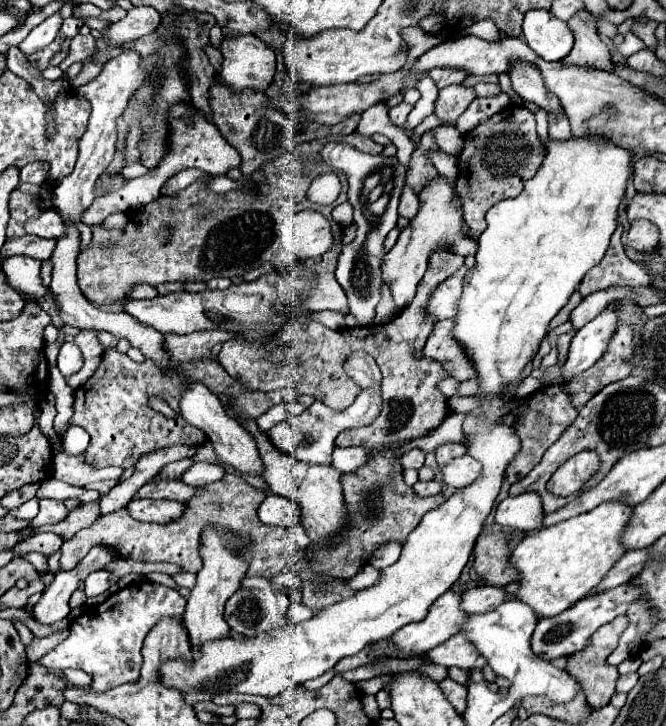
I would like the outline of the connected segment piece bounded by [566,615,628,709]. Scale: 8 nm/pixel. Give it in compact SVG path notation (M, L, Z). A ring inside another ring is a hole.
M618 615L618 619L610 621L610 623L604 625L602 629L598 629L598 631L590 637L590 643L588 643L582 651L578 651L578 653L574 653L574 655L568 657L566 671L568 671L570 675L574 675L574 677L578 679L578 683L582 683L582 691L584 691L586 701L588 701L588 705L590 705L592 709L600 709L600 707L608 705L608 703L610 703L610 697L616 693L618 671L616 671L614 665L608 665L608 663L606 663L606 657L616 649L618 639L620 639L620 635L626 631L626 627L628 627L626 615Z

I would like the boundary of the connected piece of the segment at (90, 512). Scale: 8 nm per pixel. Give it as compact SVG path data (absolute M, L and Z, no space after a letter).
M98 501L94 503L88 503L88 505L80 505L76 507L74 511L68 513L68 517L60 523L54 523L54 525L42 525L42 527L26 527L20 531L22 535L22 541L28 539L30 535L36 535L36 533L44 533L44 531L50 531L50 533L56 533L60 537L64 537L66 541L72 539L80 529L86 529L90 527L92 523L96 523L100 519L100 507L98 507Z

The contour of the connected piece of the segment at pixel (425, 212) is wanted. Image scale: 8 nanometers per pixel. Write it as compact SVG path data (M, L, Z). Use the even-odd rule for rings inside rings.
M438 175L430 181L426 181L422 191L418 193L420 207L418 207L416 217L410 219L408 227L402 229L396 245L384 257L382 277L384 277L384 283L390 285L392 295L394 295L394 303L400 309L404 309L414 299L416 285L420 283L422 273L426 271L428 259L434 251L446 247L446 251L454 251L456 255L466 257L468 253L476 253L476 249L478 249L478 245L464 235L462 207L456 205L454 195L456 195L454 185L444 175Z

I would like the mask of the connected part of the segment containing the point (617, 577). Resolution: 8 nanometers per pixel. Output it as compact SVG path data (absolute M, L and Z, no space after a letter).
M650 547L648 549L634 549L628 551L606 575L606 579L600 583L600 587L594 589L594 593L618 587L622 583L628 583L638 571L642 571L642 567L646 567L646 563L650 561Z

